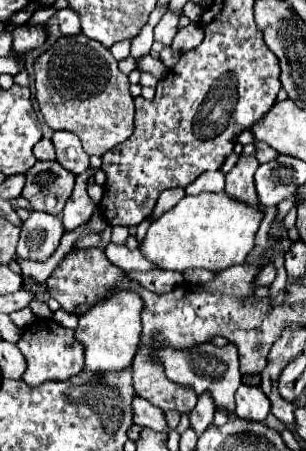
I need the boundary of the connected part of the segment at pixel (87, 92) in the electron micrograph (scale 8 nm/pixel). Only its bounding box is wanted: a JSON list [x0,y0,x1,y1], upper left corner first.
[35,47,133,155]

